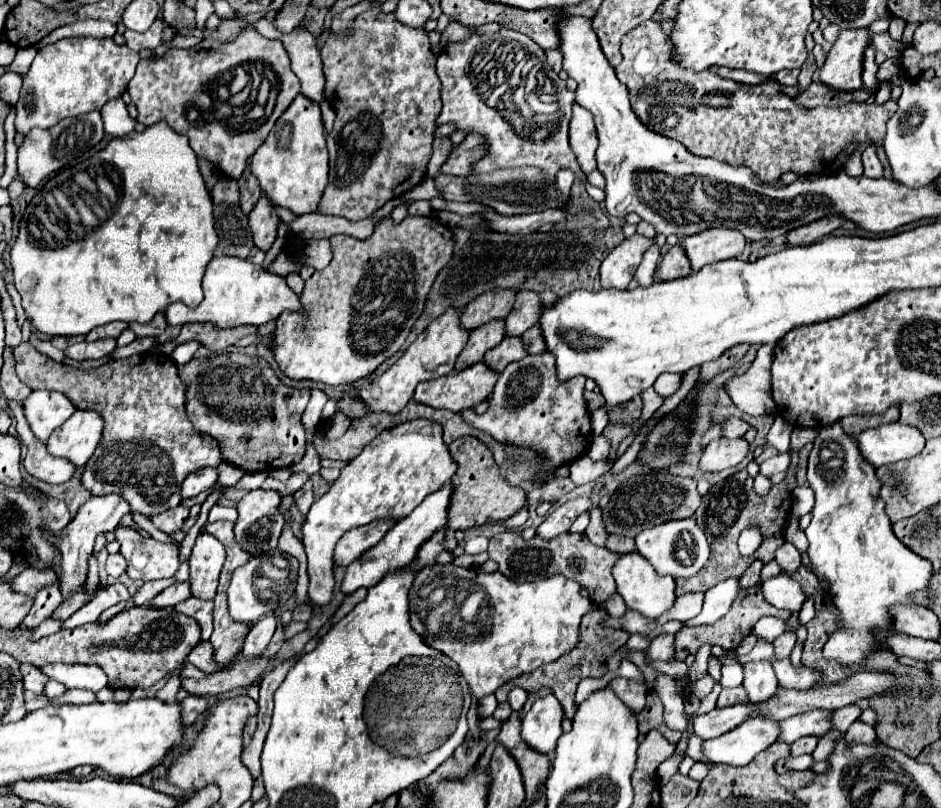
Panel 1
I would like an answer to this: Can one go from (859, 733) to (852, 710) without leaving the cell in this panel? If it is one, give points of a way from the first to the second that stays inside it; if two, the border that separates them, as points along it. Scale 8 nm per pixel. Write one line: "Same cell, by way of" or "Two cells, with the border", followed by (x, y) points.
Two cells, with the border (843, 735), (848, 731), (848, 728), (850, 728), (850, 726), (856, 720), (858, 720)

